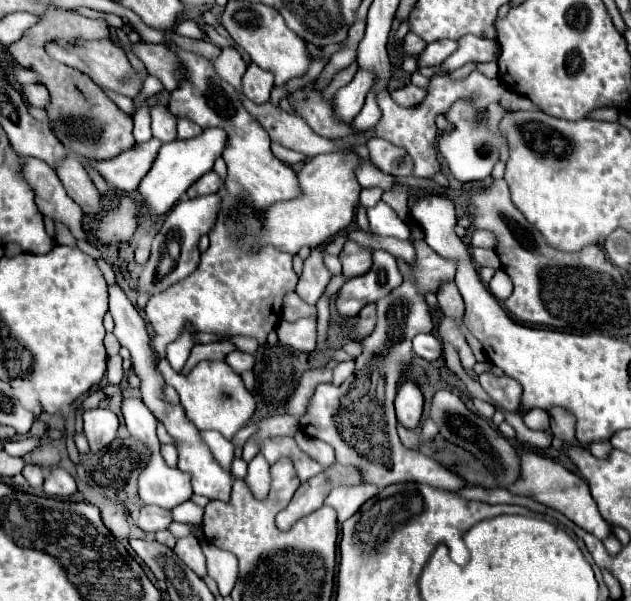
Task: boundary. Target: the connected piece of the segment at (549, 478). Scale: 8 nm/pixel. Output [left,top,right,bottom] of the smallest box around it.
[509,452,613,540]

